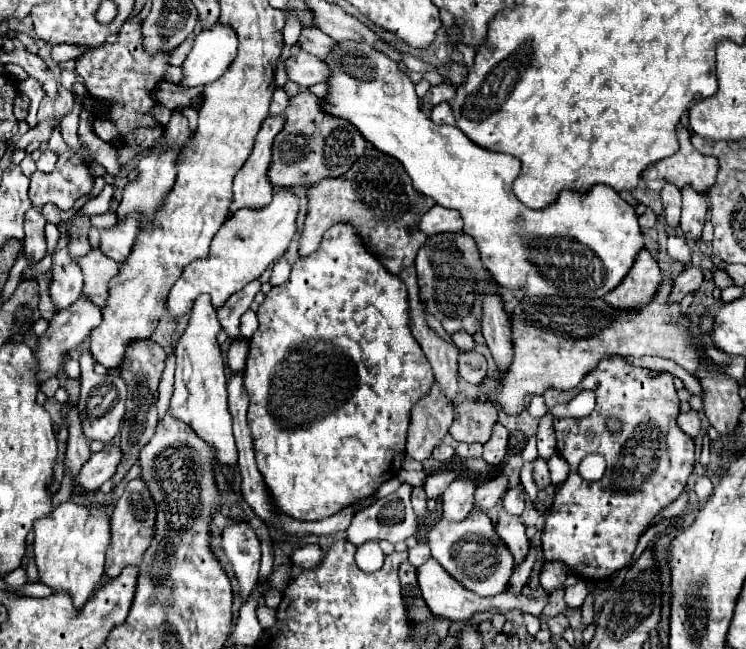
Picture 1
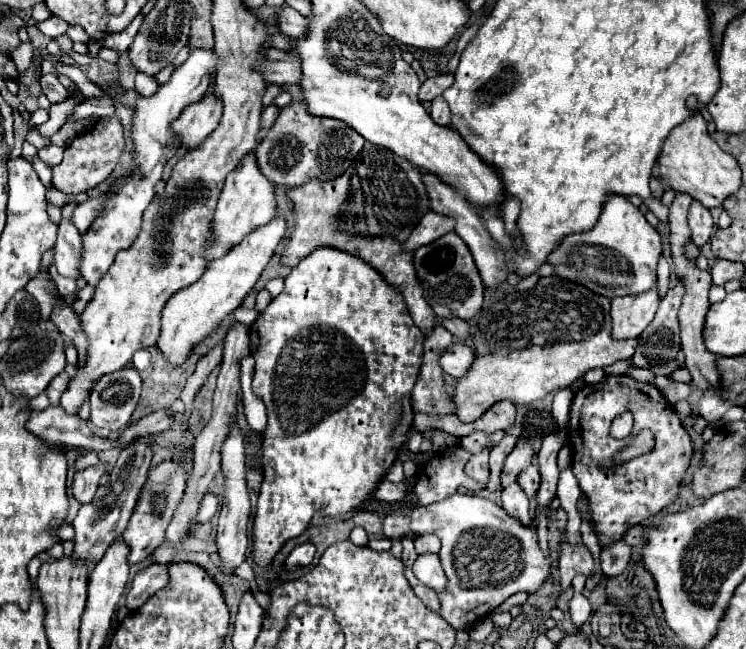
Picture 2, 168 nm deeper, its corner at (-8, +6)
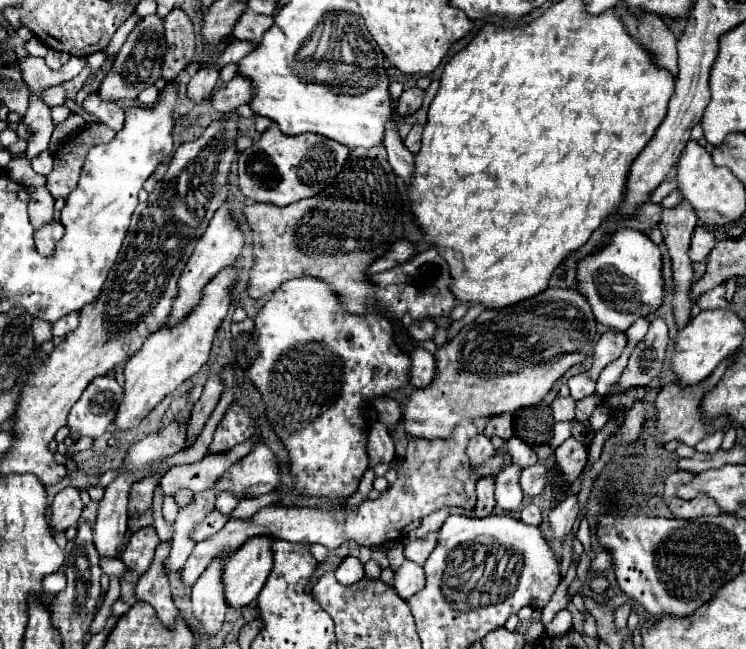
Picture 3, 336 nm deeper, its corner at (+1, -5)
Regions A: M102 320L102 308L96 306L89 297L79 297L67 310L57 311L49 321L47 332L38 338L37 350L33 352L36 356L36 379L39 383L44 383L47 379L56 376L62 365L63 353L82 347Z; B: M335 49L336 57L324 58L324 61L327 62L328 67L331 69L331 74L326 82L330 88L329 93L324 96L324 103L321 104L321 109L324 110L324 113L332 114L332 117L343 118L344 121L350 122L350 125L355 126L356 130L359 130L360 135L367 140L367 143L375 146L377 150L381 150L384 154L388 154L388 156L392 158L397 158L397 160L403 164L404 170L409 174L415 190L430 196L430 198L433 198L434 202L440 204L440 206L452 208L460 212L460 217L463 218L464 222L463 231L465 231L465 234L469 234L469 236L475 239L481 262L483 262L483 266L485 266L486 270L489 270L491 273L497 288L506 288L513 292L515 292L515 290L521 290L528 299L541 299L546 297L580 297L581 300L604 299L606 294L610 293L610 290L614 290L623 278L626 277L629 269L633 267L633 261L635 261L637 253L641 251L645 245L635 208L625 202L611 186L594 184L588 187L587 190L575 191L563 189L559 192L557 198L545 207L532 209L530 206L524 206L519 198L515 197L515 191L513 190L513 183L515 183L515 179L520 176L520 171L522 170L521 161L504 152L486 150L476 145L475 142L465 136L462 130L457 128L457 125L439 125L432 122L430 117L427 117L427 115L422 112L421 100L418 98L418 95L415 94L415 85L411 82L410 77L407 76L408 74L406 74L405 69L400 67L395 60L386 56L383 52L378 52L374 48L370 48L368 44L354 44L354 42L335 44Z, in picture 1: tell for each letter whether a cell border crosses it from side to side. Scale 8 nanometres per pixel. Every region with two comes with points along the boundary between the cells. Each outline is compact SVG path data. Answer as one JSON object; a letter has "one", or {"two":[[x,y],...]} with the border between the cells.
{"A":"one","B":"one"}

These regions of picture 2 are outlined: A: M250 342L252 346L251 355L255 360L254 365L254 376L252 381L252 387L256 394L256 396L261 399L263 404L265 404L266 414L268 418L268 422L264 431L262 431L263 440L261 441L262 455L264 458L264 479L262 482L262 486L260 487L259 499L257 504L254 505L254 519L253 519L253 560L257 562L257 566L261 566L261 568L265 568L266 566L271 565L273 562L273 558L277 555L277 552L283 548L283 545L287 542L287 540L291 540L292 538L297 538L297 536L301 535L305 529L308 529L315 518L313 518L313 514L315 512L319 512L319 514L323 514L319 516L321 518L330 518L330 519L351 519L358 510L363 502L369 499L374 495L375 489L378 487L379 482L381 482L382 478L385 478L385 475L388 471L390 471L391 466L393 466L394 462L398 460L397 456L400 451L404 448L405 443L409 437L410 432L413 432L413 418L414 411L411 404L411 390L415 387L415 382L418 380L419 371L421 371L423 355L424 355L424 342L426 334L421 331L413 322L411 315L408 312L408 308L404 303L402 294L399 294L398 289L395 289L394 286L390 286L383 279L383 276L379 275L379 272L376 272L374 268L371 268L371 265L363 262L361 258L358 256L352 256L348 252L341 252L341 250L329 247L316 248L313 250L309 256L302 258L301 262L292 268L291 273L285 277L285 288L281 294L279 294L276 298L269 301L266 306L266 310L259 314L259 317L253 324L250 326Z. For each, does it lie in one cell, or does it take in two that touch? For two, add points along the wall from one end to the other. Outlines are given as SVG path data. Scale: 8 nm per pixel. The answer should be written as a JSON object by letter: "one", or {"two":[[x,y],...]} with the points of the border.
{"A":"one"}

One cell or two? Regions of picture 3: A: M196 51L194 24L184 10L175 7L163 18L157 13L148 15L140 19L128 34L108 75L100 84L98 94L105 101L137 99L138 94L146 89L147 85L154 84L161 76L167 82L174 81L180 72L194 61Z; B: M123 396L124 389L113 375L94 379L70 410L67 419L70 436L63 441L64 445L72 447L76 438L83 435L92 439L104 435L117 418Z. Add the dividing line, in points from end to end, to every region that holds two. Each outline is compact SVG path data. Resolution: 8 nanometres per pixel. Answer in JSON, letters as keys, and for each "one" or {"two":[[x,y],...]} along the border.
{"A":{"two":[[163,17],[167,48],[163,55],[161,75]]},"B":"one"}

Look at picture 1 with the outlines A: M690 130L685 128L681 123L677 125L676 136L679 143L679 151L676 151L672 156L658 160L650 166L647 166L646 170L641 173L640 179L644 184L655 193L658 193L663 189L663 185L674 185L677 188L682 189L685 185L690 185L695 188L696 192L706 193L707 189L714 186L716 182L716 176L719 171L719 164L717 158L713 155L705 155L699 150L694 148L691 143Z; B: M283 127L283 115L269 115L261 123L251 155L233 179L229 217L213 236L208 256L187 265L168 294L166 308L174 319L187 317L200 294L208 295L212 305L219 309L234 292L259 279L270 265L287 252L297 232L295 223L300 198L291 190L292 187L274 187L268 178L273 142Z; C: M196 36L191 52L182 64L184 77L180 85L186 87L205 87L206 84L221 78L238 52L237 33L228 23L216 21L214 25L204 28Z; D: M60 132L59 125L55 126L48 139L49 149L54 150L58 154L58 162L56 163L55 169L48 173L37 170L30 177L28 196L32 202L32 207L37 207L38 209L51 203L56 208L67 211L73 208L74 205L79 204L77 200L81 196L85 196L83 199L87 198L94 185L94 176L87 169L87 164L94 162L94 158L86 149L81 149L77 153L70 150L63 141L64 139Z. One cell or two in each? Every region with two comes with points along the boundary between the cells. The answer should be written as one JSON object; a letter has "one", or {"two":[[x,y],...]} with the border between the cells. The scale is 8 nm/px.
{"A":"one","B":{"two":[[274,187],[270,201],[265,205],[260,208],[239,208],[229,216]]},"C":"one","D":"one"}

